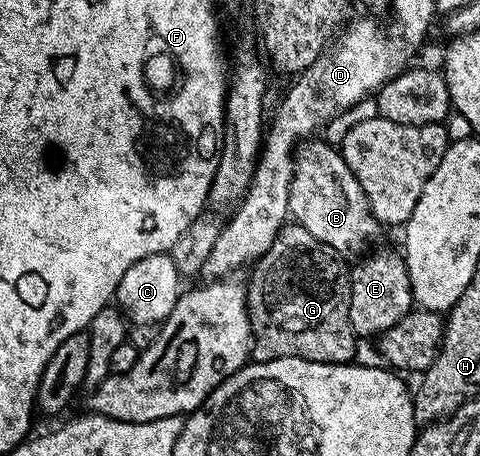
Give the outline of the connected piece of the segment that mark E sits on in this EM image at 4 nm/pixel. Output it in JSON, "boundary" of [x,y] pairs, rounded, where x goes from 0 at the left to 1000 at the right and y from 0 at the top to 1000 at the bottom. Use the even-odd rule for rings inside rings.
{"boundary":[[[835,553],[769,555],[746,568],[756,572],[742,575],[727,592],[729,706],[748,741],[777,741],[825,717],[825,708],[840,704],[865,675],[844,561]]]}

